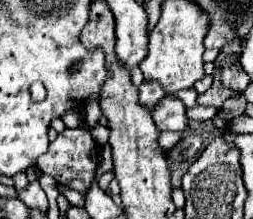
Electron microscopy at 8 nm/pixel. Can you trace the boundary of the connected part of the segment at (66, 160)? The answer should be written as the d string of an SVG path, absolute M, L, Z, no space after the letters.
M66 128L62 134L56 136L54 142L50 142L48 152L36 160L36 168L40 172L54 176L56 182L78 192L90 188L96 164L98 164L98 144L88 130L80 130L80 128Z

